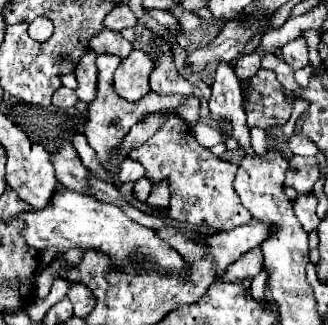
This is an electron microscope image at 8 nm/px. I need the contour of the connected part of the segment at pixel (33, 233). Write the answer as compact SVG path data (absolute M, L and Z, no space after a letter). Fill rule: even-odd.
M60 186L50 200L50 204L44 210L34 210L34 212L24 212L20 218L26 222L26 228L22 236L26 238L28 246L36 250L46 250L46 248L58 248L62 252L68 250L88 250L88 248L98 248L116 266L128 266L134 268L136 260L132 256L150 256L154 260L154 268L158 272L168 272L168 274L186 274L188 262L176 252L166 240L156 236L156 230L140 226L132 218L126 216L126 212L114 204L100 202L92 196L82 196L74 190L68 190ZM86 246L86 248L82 248Z

